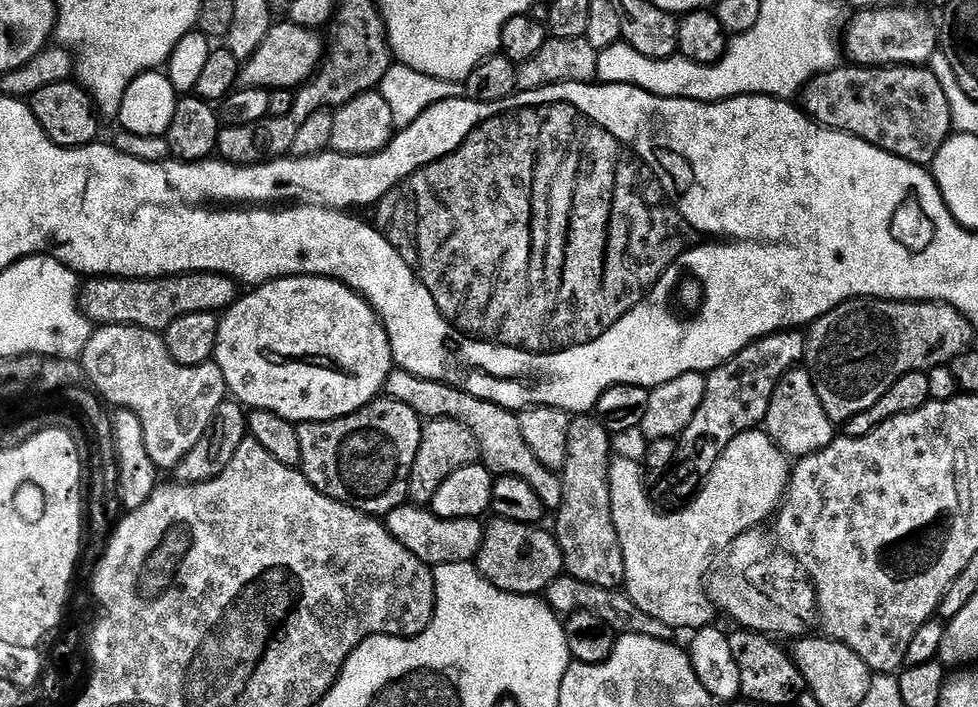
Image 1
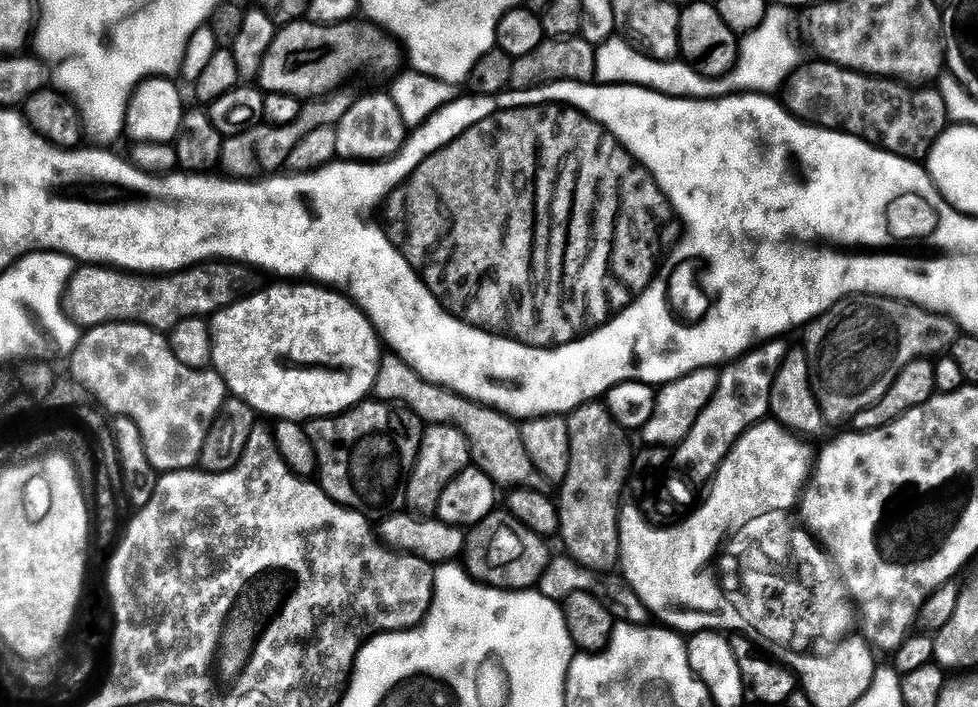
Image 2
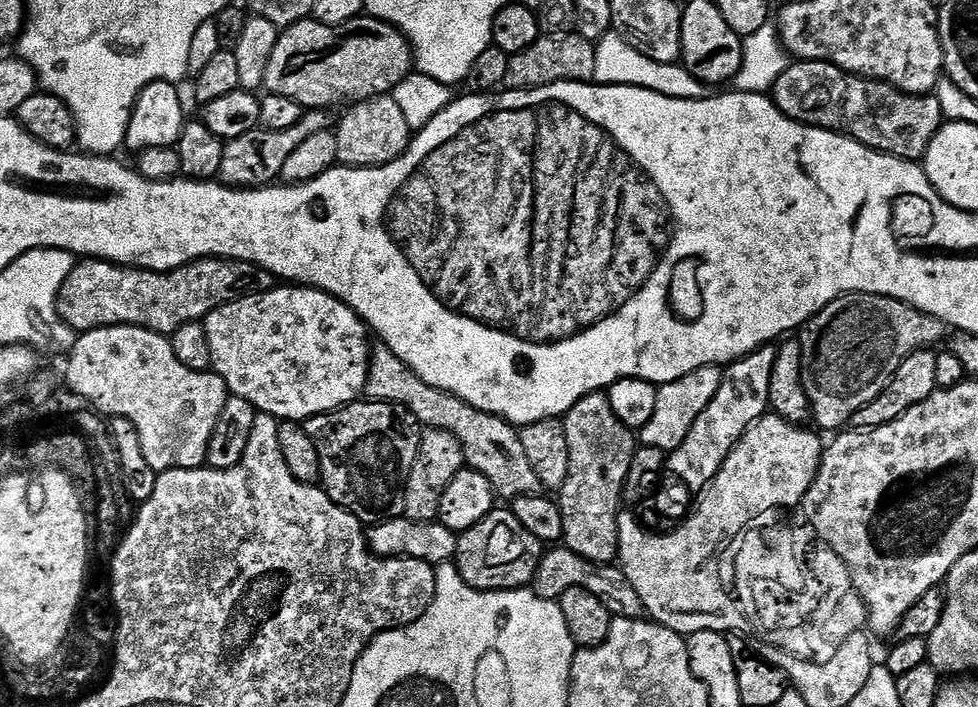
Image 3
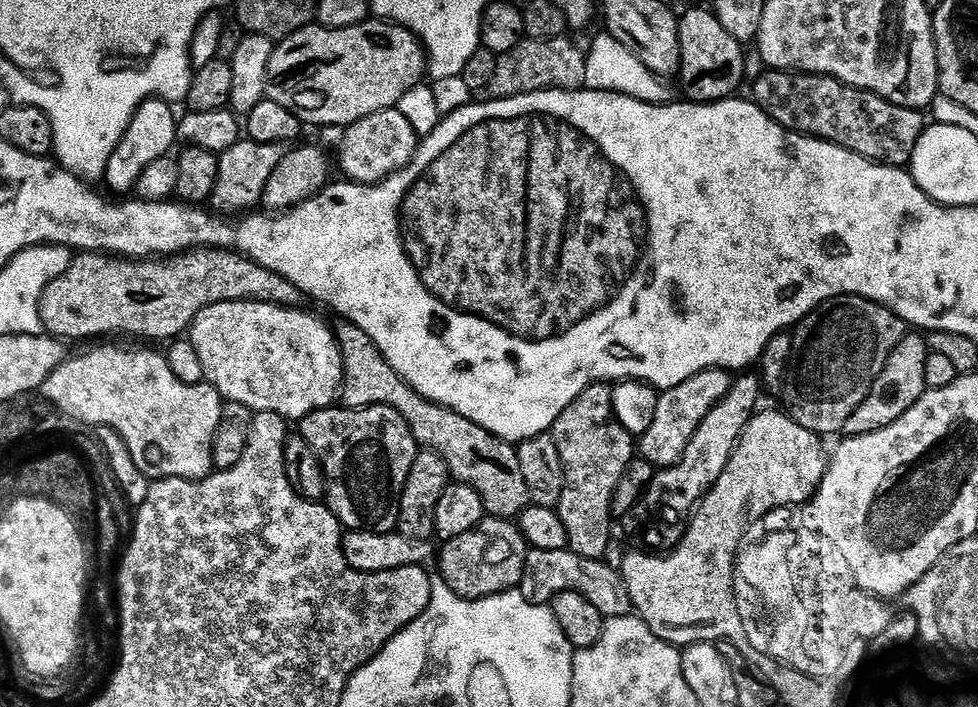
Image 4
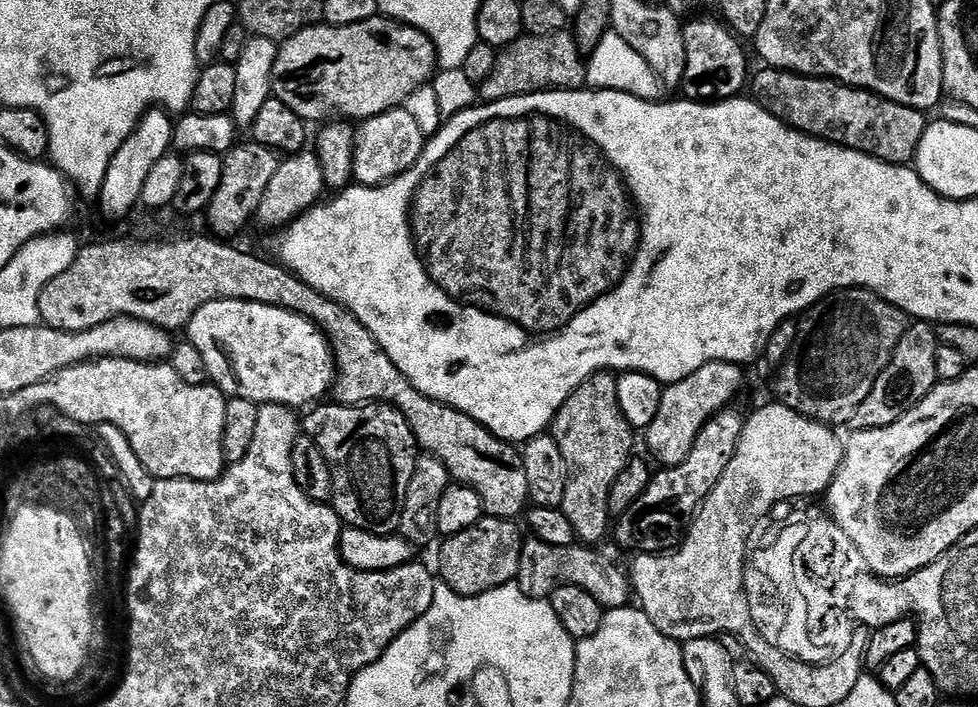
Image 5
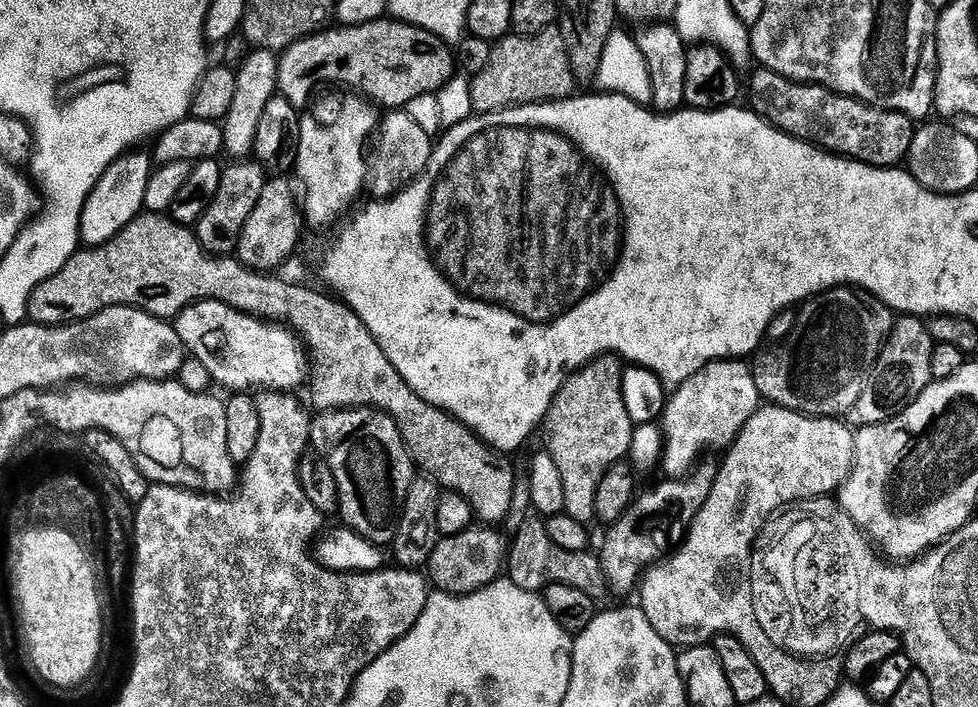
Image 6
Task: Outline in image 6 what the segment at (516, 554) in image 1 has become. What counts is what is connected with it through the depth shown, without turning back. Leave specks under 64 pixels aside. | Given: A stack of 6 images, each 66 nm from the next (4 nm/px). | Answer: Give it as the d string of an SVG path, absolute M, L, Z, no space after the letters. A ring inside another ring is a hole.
M473 526L462 534L445 536L436 547L431 549L432 572L430 580L441 592L450 592L453 596L468 596L489 588L505 575L510 560L510 544L504 536L492 526Z

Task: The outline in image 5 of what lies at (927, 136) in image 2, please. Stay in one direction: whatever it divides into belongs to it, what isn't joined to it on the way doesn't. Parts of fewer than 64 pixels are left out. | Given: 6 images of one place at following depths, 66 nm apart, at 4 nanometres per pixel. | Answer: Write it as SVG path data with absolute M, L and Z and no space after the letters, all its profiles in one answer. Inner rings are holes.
M767 66L761 69L757 76L755 73L751 77L751 95L757 104L777 116L789 128L887 164L908 166L915 161L918 142L922 142L922 134L929 126L925 113L887 100L875 92L867 92L864 88L851 88L839 80L829 80L823 76L799 76L797 72L783 72L780 68Z

